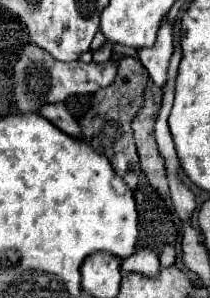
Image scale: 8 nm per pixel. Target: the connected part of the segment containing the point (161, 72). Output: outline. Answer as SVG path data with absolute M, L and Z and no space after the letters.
M163 21L157 31L155 45L139 49L139 61L147 69L149 77L157 87L165 87L171 55L173 55L173 27L169 21Z

